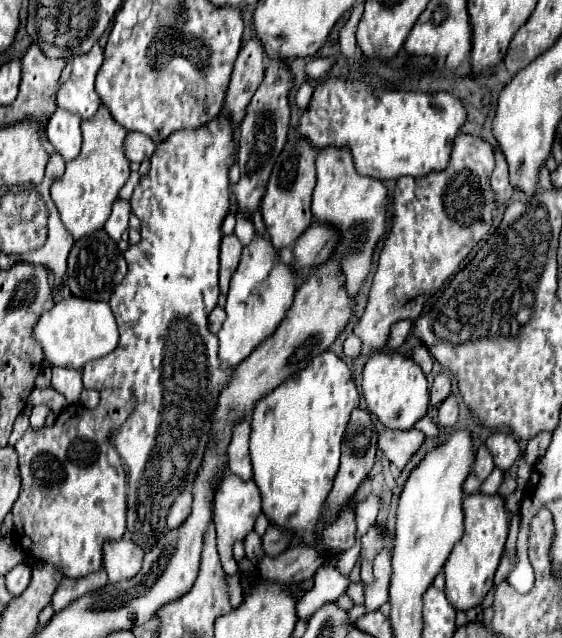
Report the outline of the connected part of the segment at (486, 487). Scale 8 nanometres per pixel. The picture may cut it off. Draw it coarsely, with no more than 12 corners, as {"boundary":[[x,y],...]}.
{"boundary":[[498,468],[484,480],[480,492],[496,494],[502,484]]}

